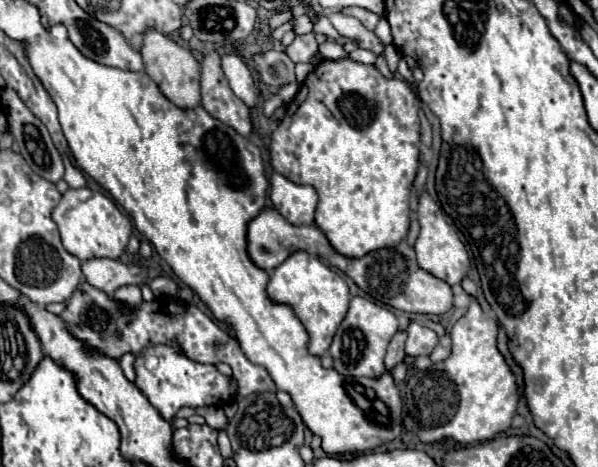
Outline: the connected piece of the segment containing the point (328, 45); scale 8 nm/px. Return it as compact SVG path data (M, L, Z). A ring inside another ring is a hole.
M325 40L321 46L319 46L319 52L321 52L321 58L323 60L343 60L347 58L349 54L343 50L341 44L333 42L333 40Z

